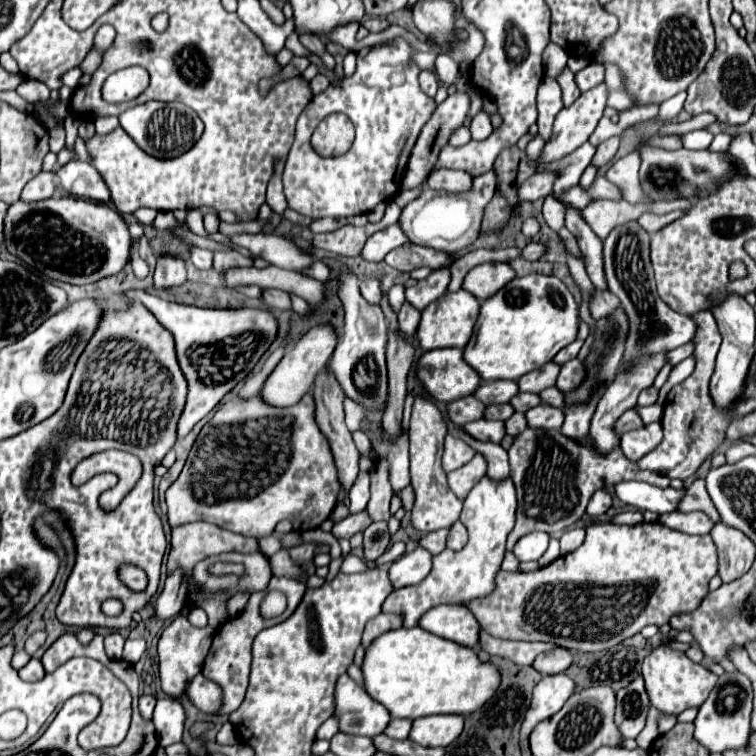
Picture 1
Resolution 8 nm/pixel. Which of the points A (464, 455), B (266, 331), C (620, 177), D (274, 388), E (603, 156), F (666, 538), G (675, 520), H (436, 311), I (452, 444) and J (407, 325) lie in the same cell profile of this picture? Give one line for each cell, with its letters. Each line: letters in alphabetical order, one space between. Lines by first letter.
A I
B
C
D
E
F
G
H
J

